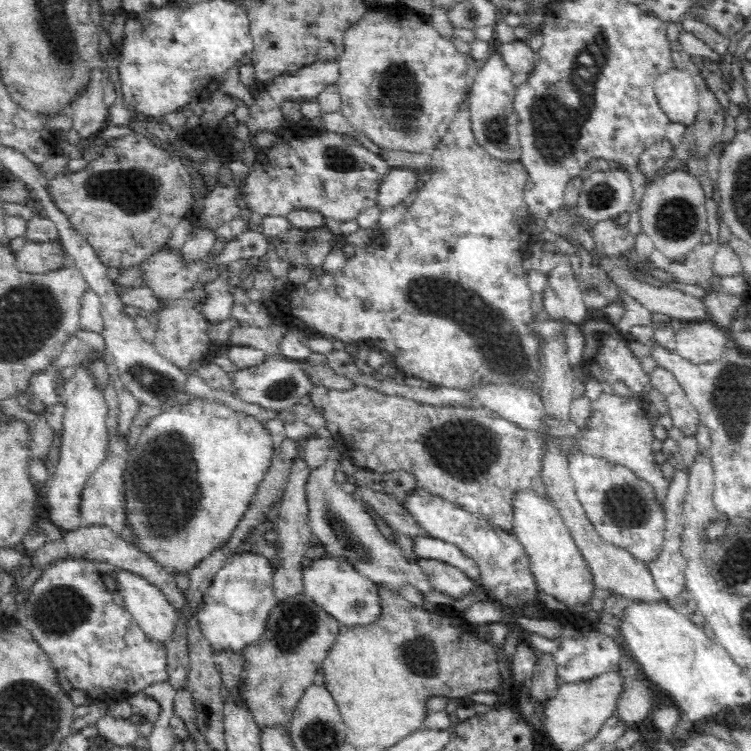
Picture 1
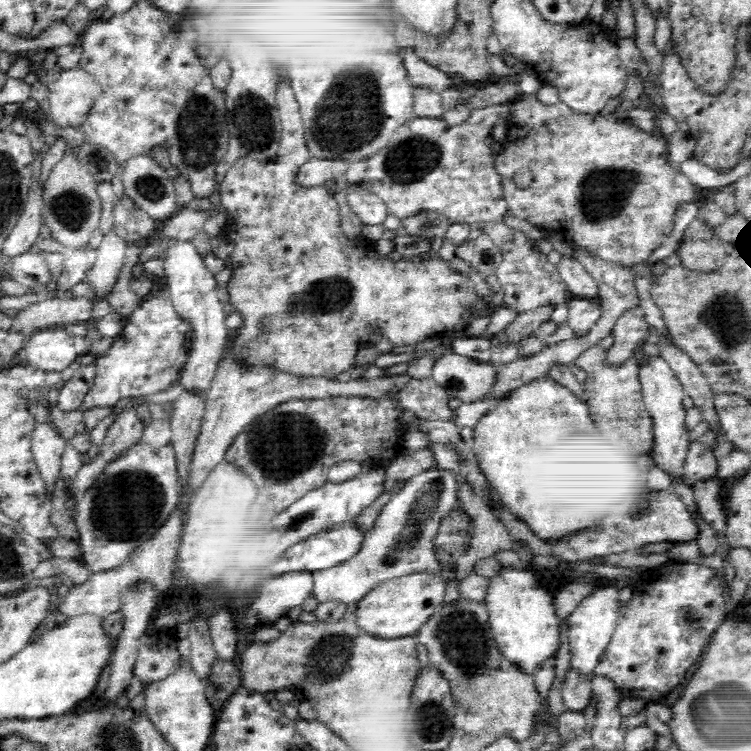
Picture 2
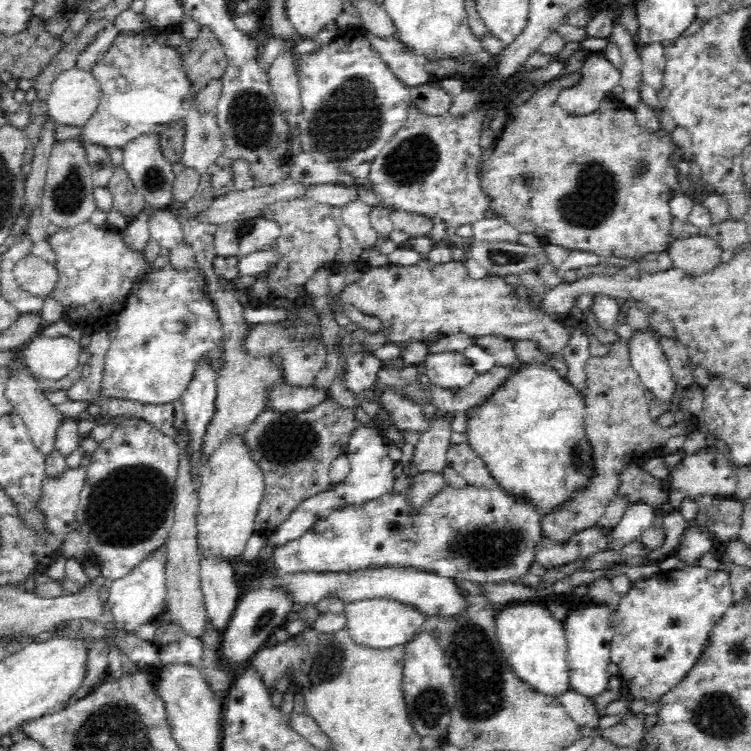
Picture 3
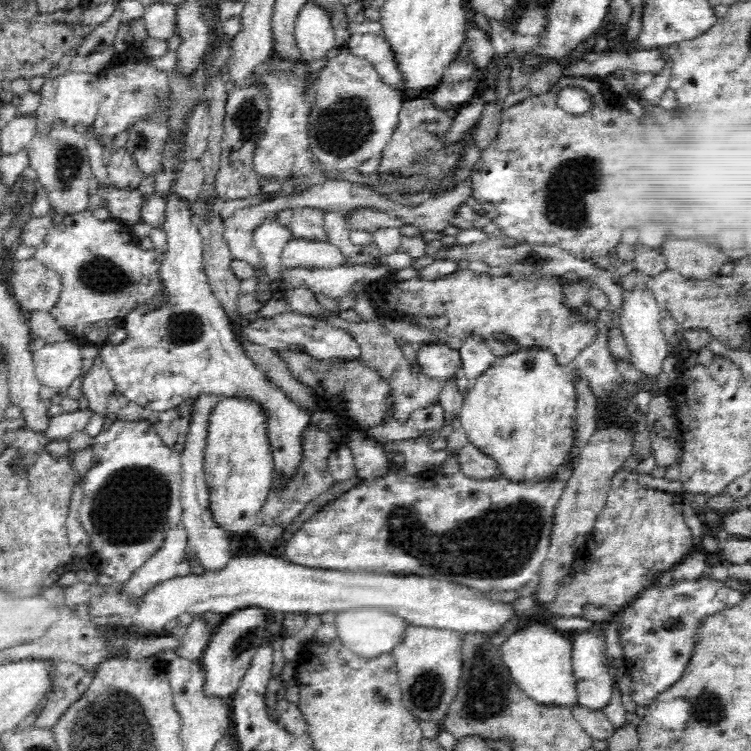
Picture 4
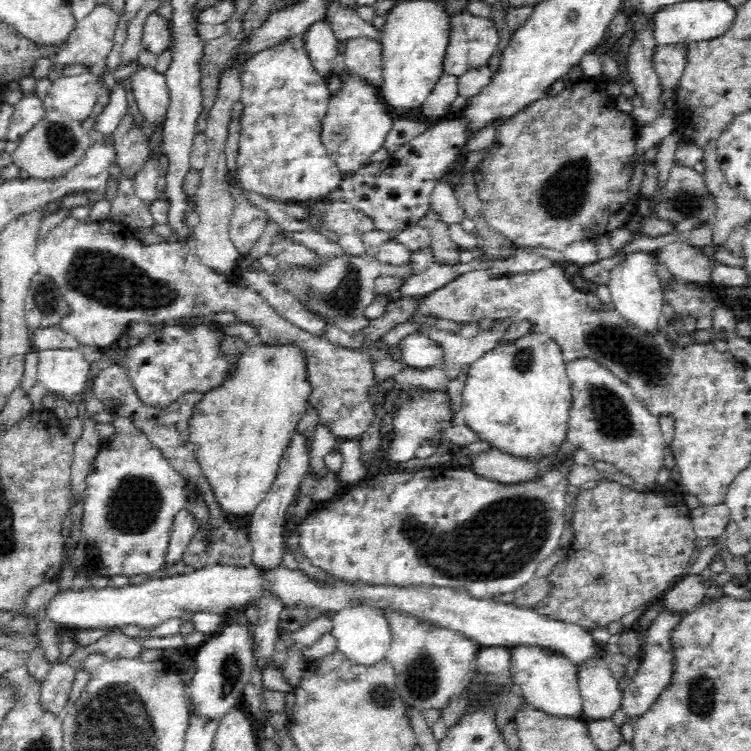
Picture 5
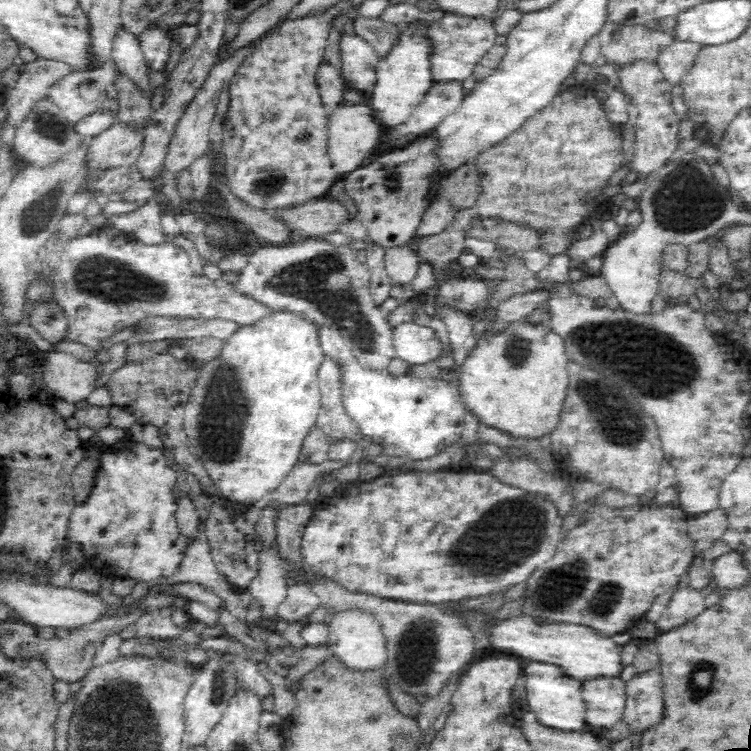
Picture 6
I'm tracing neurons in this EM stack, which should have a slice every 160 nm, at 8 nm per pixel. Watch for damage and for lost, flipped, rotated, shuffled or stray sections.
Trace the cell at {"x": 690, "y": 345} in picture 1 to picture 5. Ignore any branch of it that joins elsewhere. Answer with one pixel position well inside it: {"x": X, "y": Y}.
{"x": 63, "y": 372}

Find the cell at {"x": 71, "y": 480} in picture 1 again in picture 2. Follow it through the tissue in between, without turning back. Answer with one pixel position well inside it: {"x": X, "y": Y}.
{"x": 663, "y": 396}

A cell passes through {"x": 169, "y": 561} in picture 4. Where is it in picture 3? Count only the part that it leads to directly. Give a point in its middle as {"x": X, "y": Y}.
{"x": 141, "y": 597}

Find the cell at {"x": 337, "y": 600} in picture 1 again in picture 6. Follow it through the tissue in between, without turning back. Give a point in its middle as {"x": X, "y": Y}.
{"x": 355, "y": 638}

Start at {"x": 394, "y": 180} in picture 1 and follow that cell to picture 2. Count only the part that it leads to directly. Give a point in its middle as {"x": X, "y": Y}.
{"x": 372, "y": 212}

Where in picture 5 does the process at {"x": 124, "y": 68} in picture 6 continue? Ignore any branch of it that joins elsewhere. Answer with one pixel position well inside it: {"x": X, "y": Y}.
{"x": 151, "y": 90}

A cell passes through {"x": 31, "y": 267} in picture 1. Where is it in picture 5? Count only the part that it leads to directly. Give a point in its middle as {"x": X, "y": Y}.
{"x": 685, "y": 263}

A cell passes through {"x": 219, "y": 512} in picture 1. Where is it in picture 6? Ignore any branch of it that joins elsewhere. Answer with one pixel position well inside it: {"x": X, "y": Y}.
{"x": 517, "y": 380}

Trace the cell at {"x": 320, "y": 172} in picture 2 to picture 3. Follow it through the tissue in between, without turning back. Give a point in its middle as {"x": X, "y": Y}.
{"x": 243, "y": 205}

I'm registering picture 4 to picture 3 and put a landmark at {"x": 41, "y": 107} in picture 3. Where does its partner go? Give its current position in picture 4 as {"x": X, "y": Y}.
{"x": 41, "y": 107}

